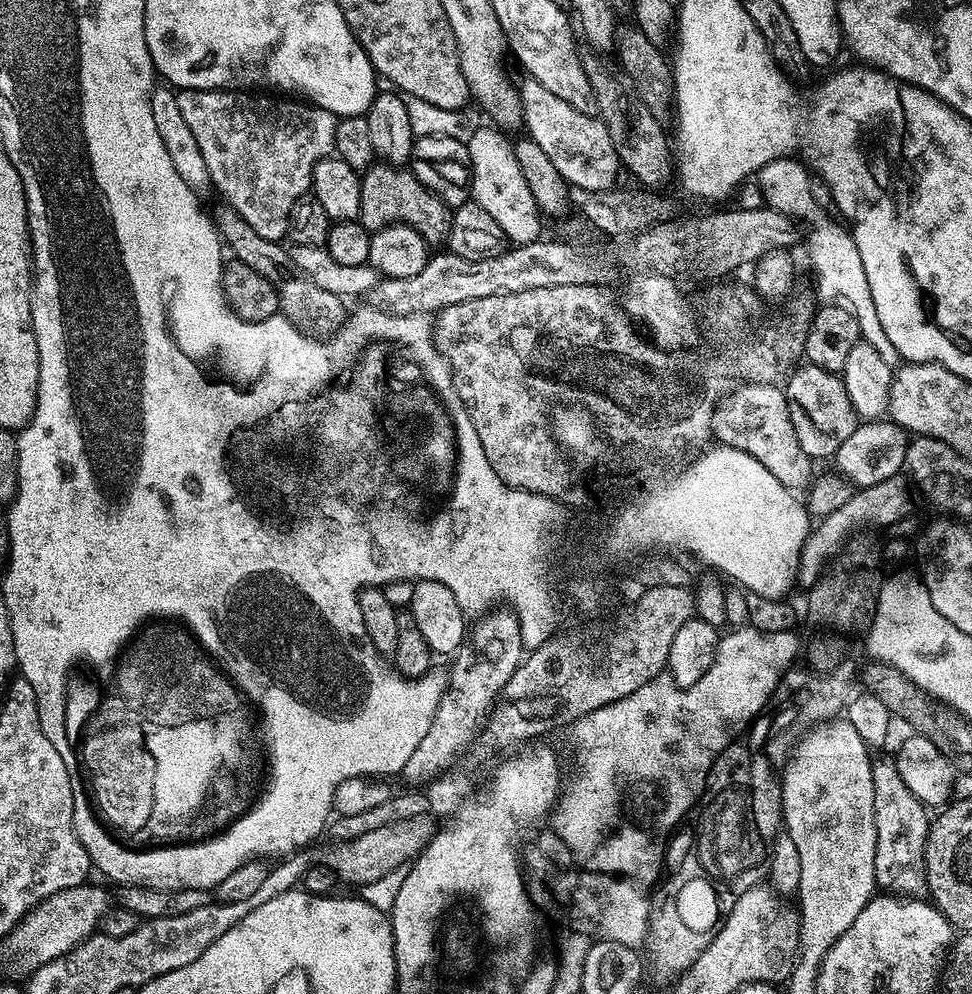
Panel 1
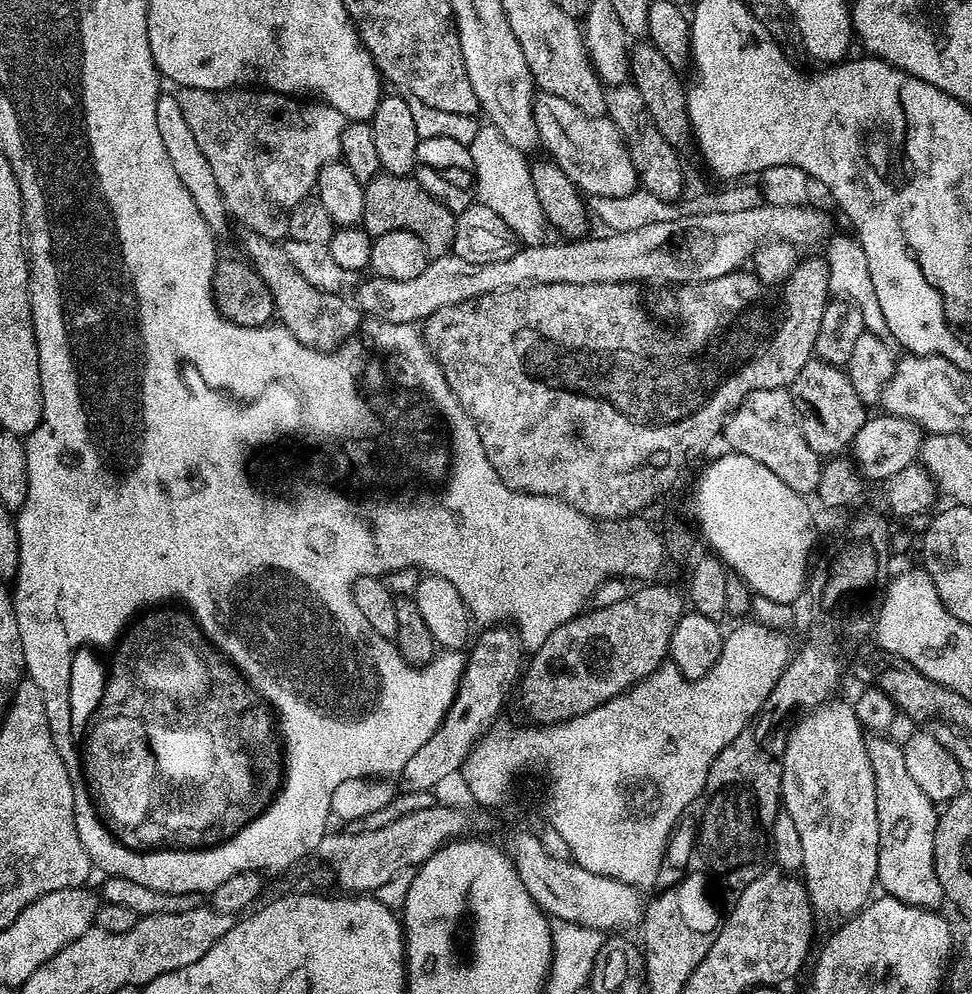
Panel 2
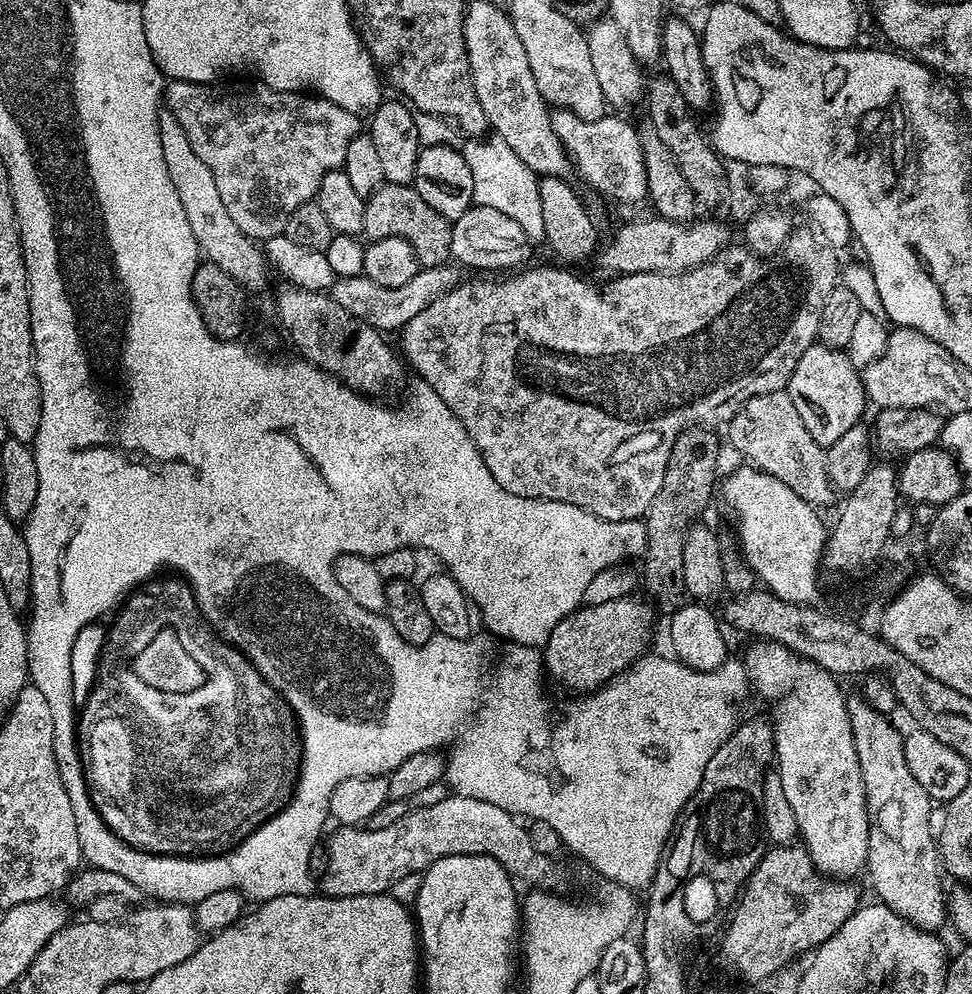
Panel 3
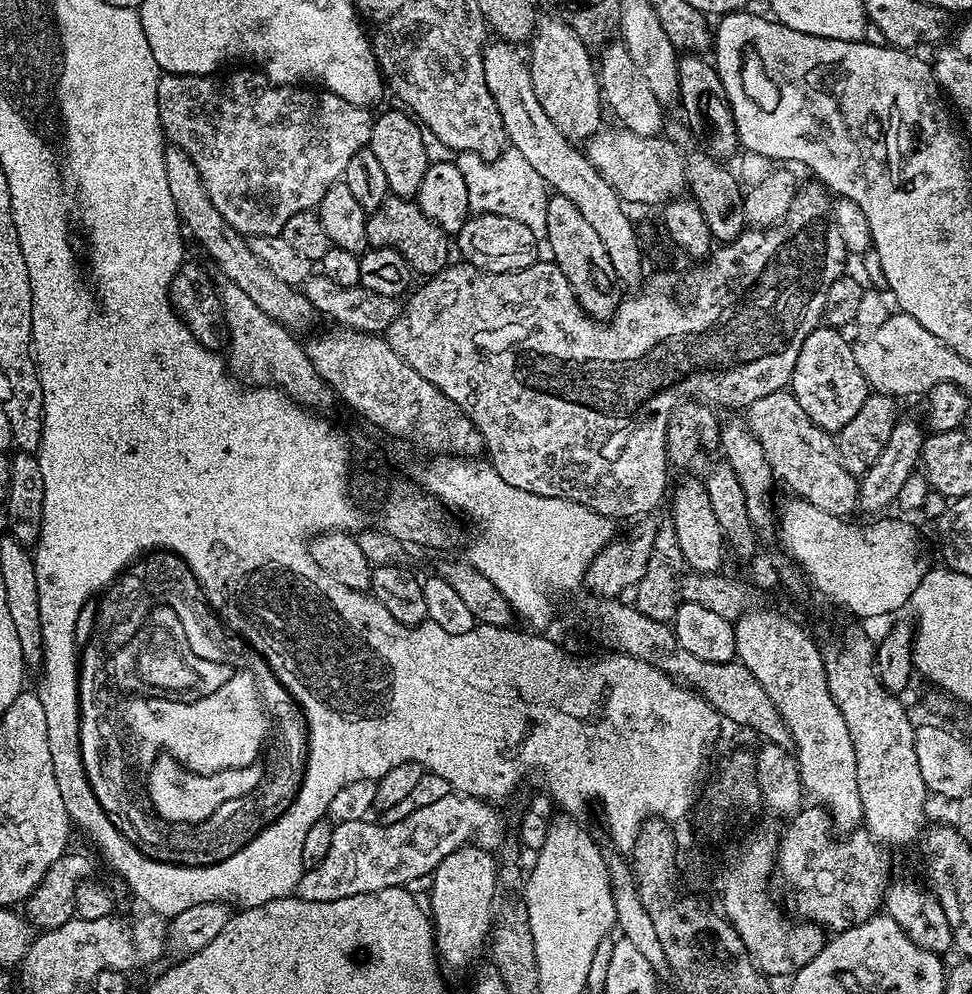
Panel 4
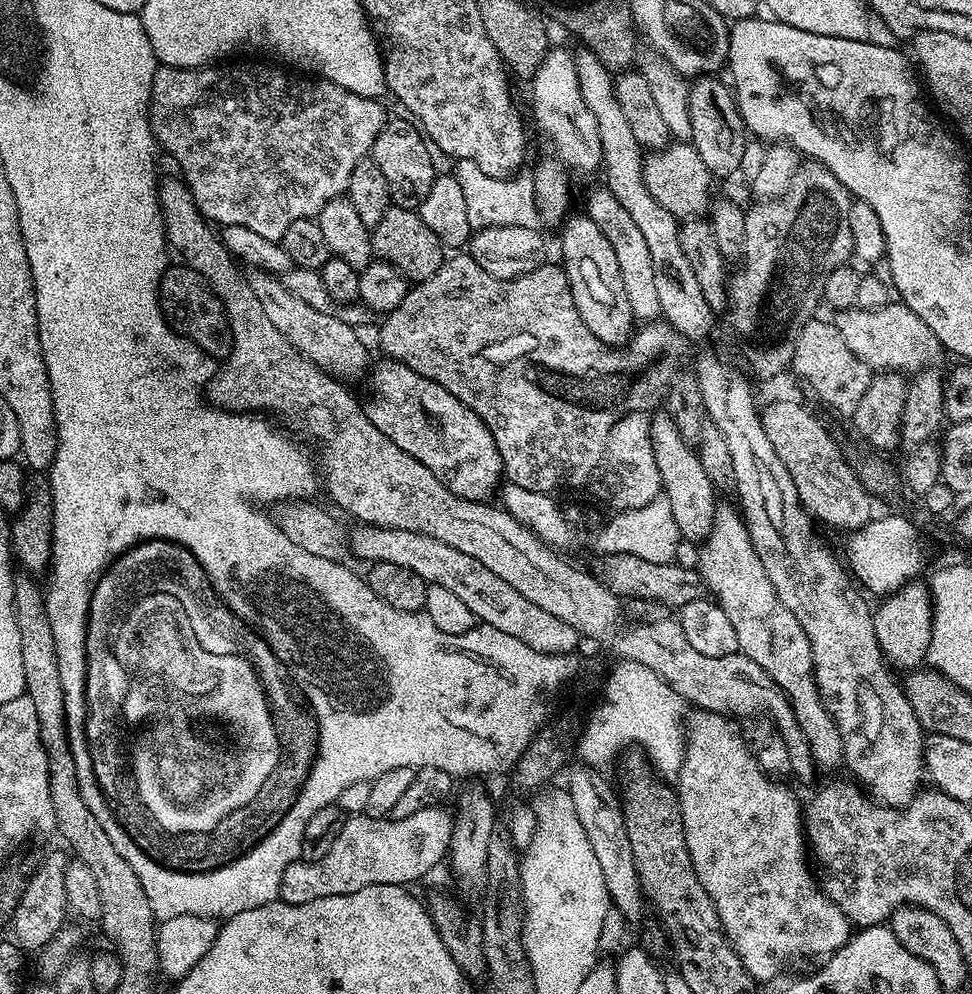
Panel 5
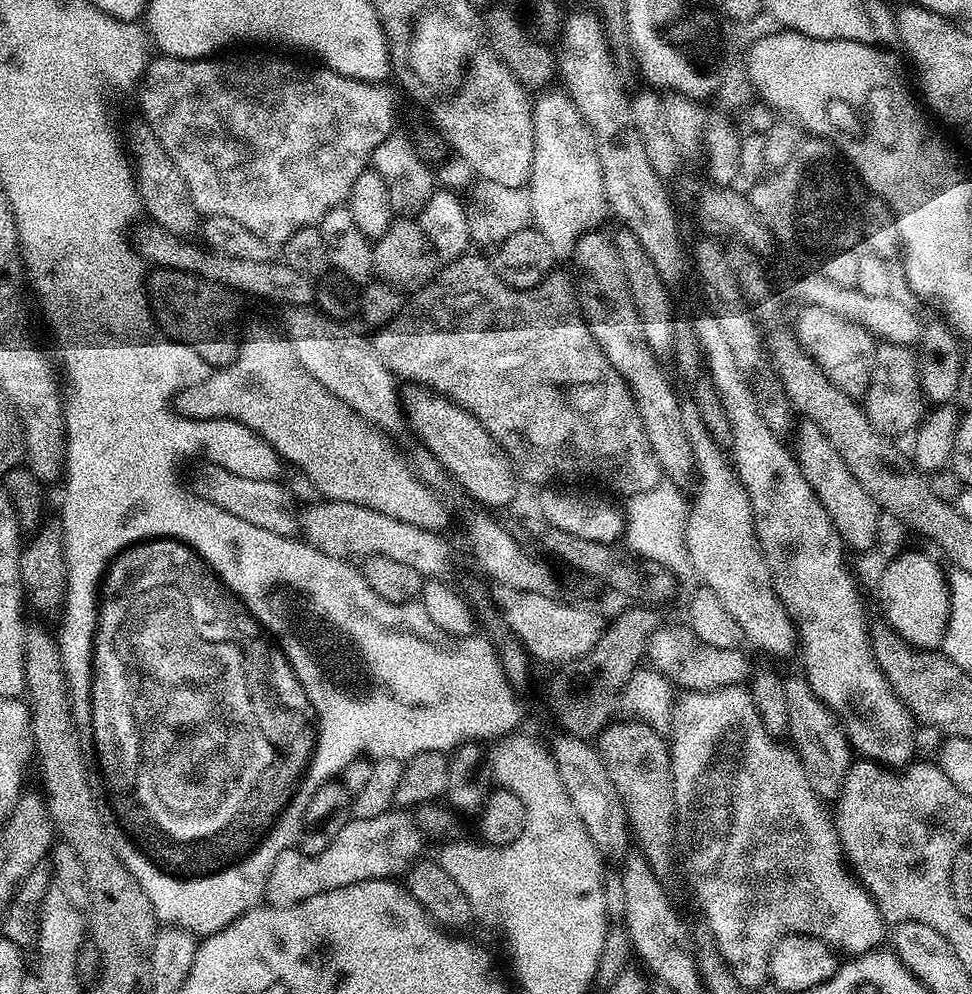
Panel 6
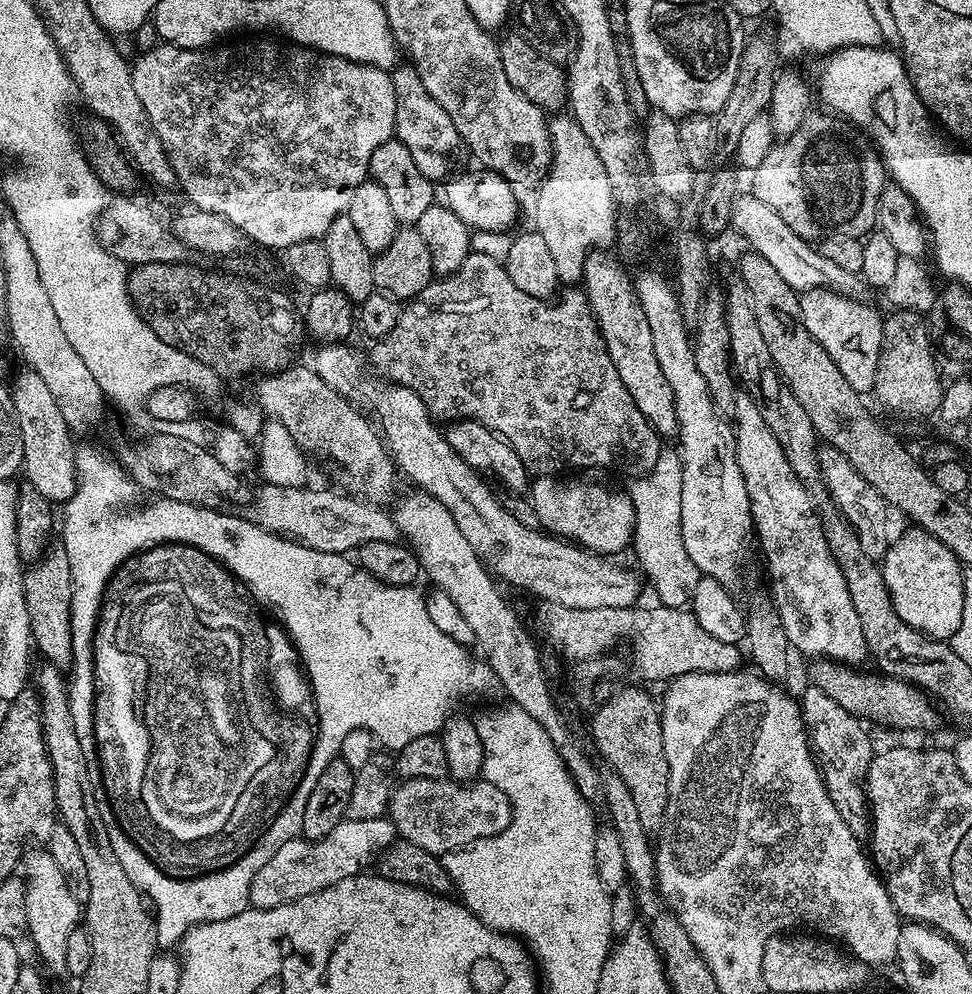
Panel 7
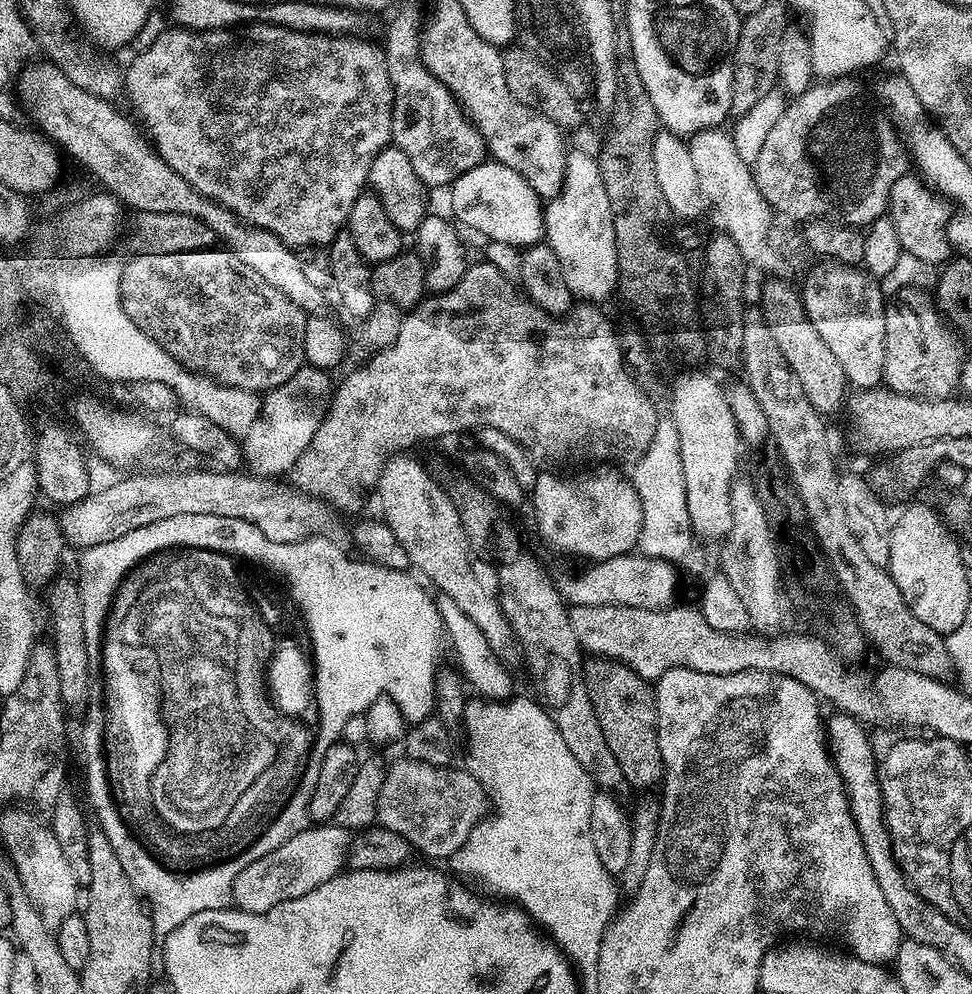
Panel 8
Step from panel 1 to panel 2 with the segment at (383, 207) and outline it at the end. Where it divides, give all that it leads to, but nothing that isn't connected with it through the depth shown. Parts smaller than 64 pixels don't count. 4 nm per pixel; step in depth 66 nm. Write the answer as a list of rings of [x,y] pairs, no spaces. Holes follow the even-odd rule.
[[[381,171],[379,176],[364,185],[362,227],[373,238],[390,234],[390,230],[406,230],[420,239],[429,257],[446,256],[452,250],[456,218],[457,213],[442,206],[442,202],[431,196],[411,175],[395,176]]]

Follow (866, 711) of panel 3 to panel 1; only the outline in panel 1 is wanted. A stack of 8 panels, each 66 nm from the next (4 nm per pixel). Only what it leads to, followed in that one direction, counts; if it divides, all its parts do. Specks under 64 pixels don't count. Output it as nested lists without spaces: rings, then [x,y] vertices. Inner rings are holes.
[[[877,759],[872,765],[874,816],[876,822],[876,883],[888,894],[920,894],[928,887],[924,851],[928,841],[929,809],[902,782],[891,759]]]

